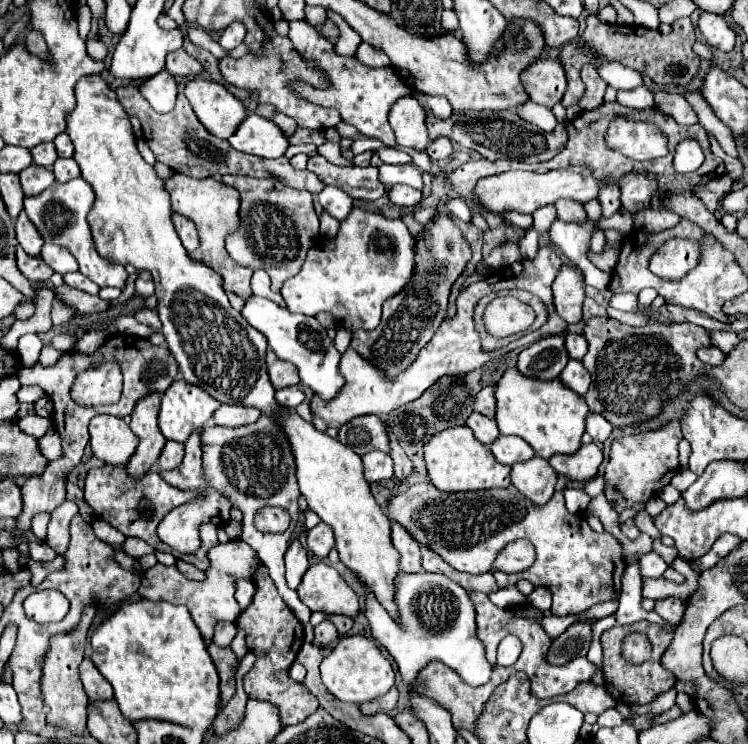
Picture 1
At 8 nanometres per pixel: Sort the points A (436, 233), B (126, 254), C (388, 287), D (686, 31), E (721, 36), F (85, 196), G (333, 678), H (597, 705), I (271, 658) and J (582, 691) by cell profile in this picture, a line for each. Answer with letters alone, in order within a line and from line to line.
A
B
C
D
E
F
G
H J
I

